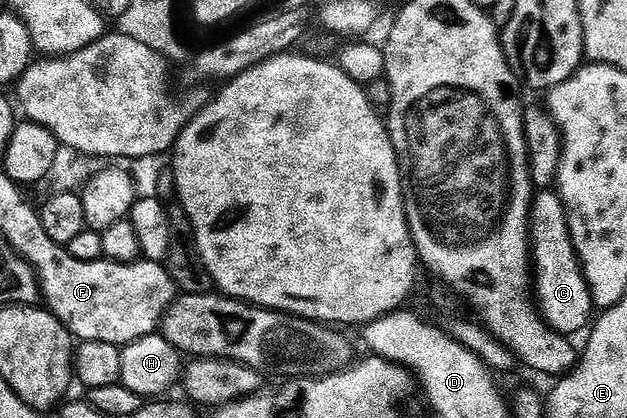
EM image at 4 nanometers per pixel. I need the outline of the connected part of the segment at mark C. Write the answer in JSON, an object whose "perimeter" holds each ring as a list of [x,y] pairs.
{"perimeter":[[[541,191],[534,196],[529,236],[531,273],[535,278],[535,291],[537,287],[535,305],[541,316],[556,333],[574,335],[573,333],[579,332],[580,329],[588,330],[595,317],[595,306],[569,234],[565,204],[556,192]]]}

